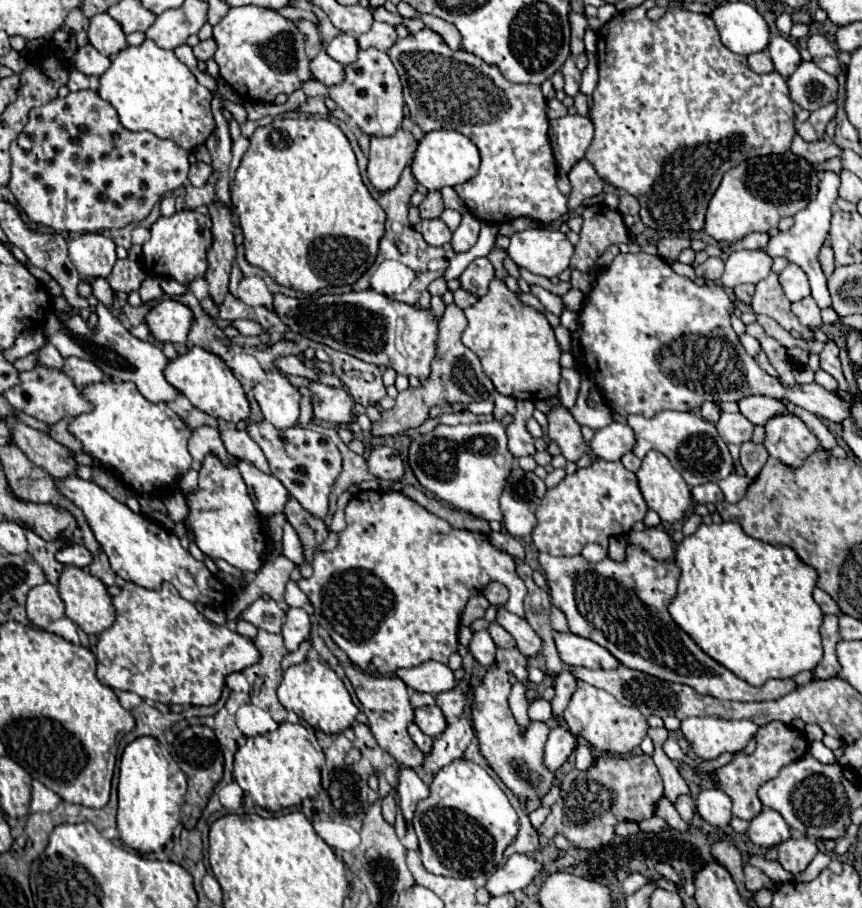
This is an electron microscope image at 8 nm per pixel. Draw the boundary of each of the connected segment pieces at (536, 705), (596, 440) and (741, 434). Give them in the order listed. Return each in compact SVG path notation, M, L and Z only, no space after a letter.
M543 698L533 700L528 707L528 716L533 721L547 722L551 718L551 704Z
M609 424L595 430L593 440L589 442L591 452L601 460L619 460L625 452L631 452L635 436L627 424Z
M721 412L717 424L715 424L719 436L727 442L727 444L743 444L751 438L753 434L753 424L739 412L729 414L729 412Z

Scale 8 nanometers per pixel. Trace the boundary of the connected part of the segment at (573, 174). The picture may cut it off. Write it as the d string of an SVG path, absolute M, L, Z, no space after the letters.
M585 158L573 166L573 170L569 172L569 182L571 182L569 210L575 210L577 206L581 206L585 198L597 196L603 190L603 180L597 176L595 168Z

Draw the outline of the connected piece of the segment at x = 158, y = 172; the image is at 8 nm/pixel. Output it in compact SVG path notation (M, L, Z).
M79 90L79 92L69 92L65 98L55 98L43 106L31 108L29 120L23 126L23 132L11 144L11 180L7 186L13 192L13 196L17 198L19 208L25 212L25 216L33 224L47 226L55 232L65 232L65 230L67 232L103 232L103 230L113 230L113 228L125 228L127 224L137 224L137 222L145 220L147 214L151 212L151 208L161 200L163 194L173 192L179 186L185 186L187 172L189 172L187 158L189 158L189 152L179 148L173 140L161 140L151 132L127 132L127 128L123 128L119 124L119 116L115 116L115 108L111 108L111 104L101 100L97 92Z

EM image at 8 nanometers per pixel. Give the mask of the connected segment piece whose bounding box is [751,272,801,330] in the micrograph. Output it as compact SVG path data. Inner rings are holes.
M771 272L765 280L755 284L755 296L751 302L757 314L767 314L775 322L779 322L785 330L799 330L799 320L791 312L791 302L783 294L777 274Z

